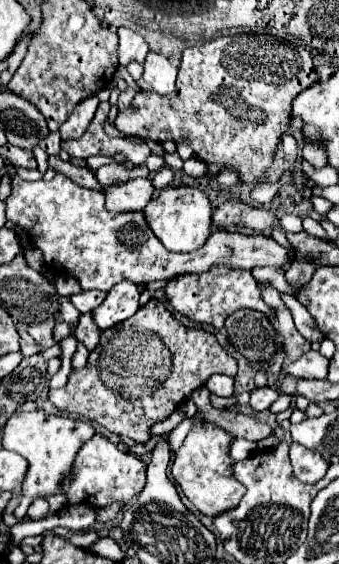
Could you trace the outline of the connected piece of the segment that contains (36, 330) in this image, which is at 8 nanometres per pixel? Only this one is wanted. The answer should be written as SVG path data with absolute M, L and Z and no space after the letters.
M55 316L47 318L45 322L37 322L37 324L29 324L27 332L29 336L39 344L39 346L55 346L55 338L53 338L53 328L55 328Z

